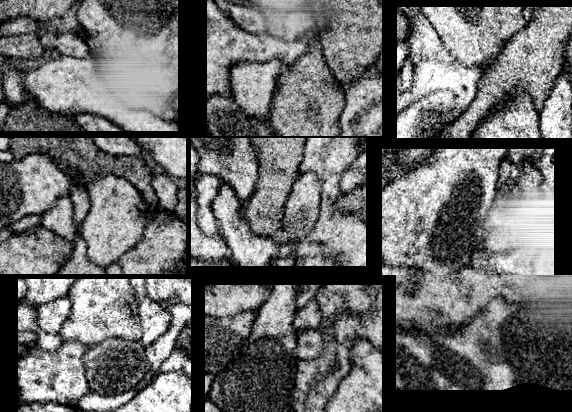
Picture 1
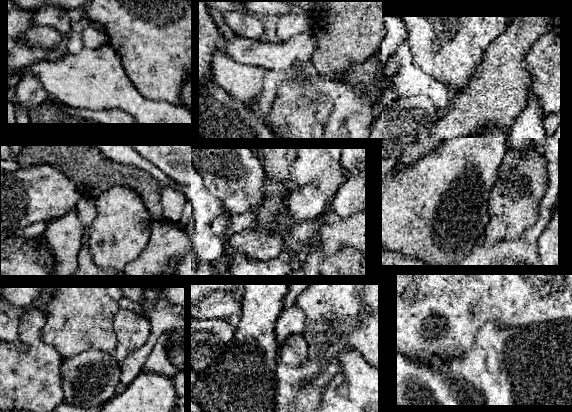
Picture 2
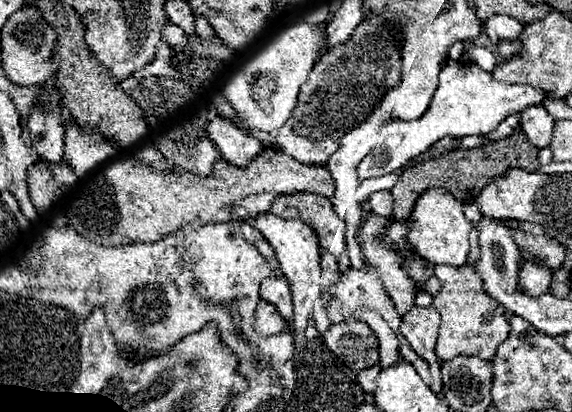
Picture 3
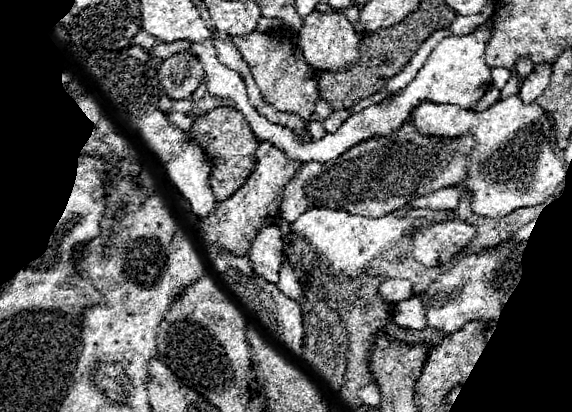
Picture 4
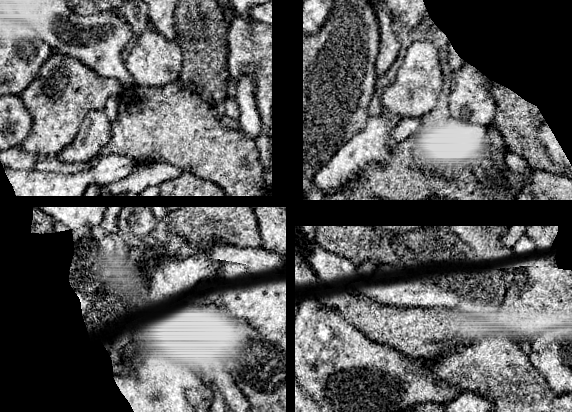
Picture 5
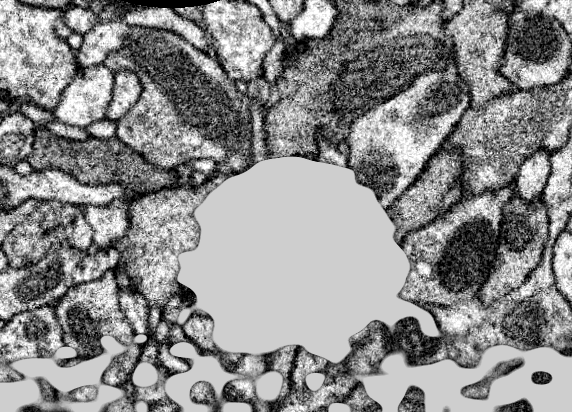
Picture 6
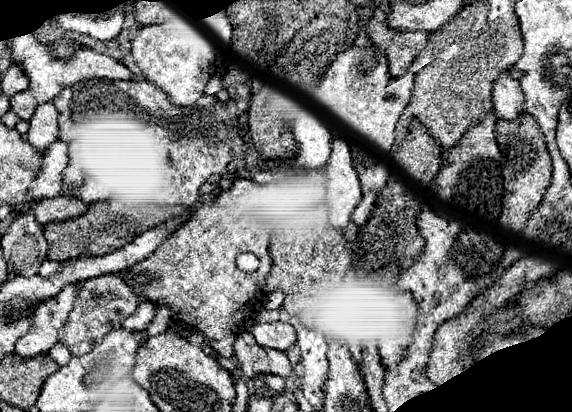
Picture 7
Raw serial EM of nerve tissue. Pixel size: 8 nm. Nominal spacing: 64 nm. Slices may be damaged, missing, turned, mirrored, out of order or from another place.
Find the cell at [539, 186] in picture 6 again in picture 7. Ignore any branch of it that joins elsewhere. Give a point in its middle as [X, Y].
[509, 97]

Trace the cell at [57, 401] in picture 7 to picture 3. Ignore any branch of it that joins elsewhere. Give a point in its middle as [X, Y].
[498, 267]

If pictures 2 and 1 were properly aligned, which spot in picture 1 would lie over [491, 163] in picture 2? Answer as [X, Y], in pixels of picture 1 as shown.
[487, 184]

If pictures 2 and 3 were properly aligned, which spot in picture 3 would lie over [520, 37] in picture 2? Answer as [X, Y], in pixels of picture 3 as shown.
[54, 14]

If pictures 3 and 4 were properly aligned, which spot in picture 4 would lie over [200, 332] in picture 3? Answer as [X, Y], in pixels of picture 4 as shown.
[150, 203]

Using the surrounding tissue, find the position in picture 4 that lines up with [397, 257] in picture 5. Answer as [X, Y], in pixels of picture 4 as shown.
[310, 305]

